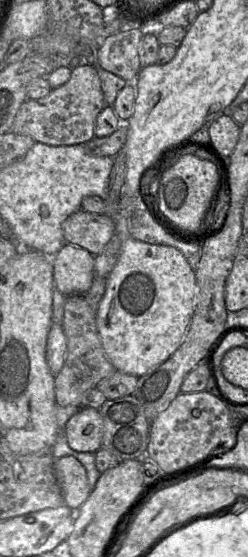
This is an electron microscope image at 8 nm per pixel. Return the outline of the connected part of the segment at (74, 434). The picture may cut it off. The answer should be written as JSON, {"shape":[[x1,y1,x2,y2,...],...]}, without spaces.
{"shape":[[81,407,66,423,64,434,71,449,96,453,103,447,103,419,99,409]]}

